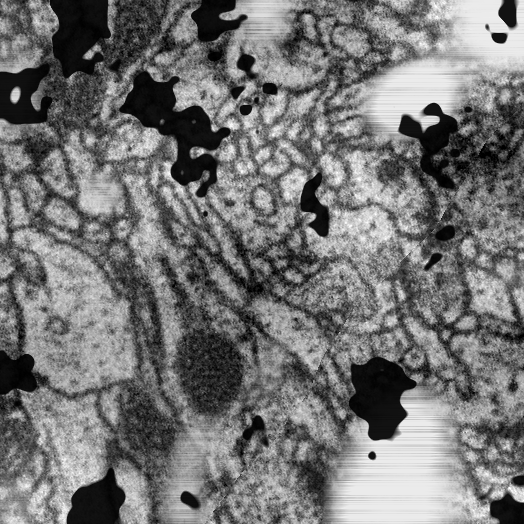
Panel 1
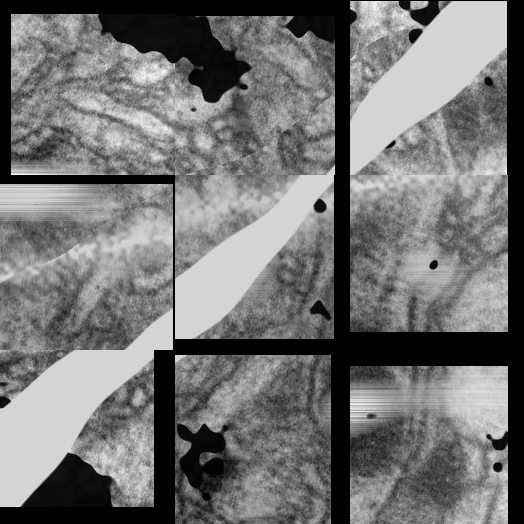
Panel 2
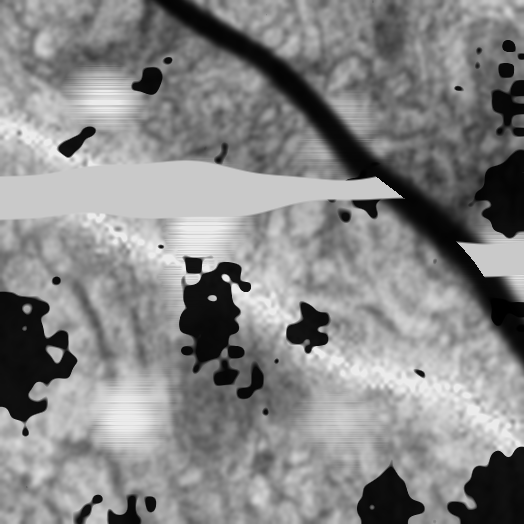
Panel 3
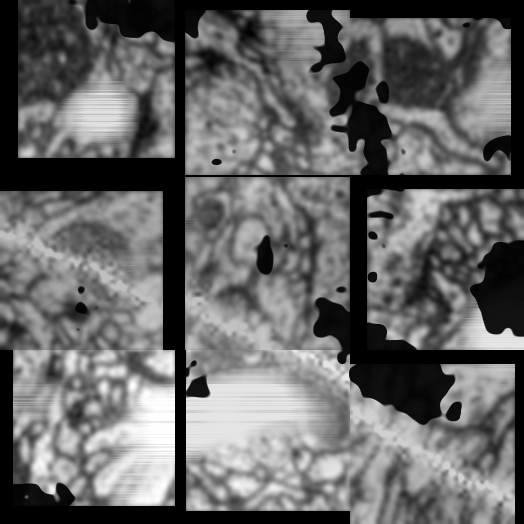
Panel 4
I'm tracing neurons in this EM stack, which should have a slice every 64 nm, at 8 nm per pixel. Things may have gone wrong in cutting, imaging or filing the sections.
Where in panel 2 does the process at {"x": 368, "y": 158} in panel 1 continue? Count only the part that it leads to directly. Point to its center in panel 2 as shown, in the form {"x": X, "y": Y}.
{"x": 113, "y": 205}

